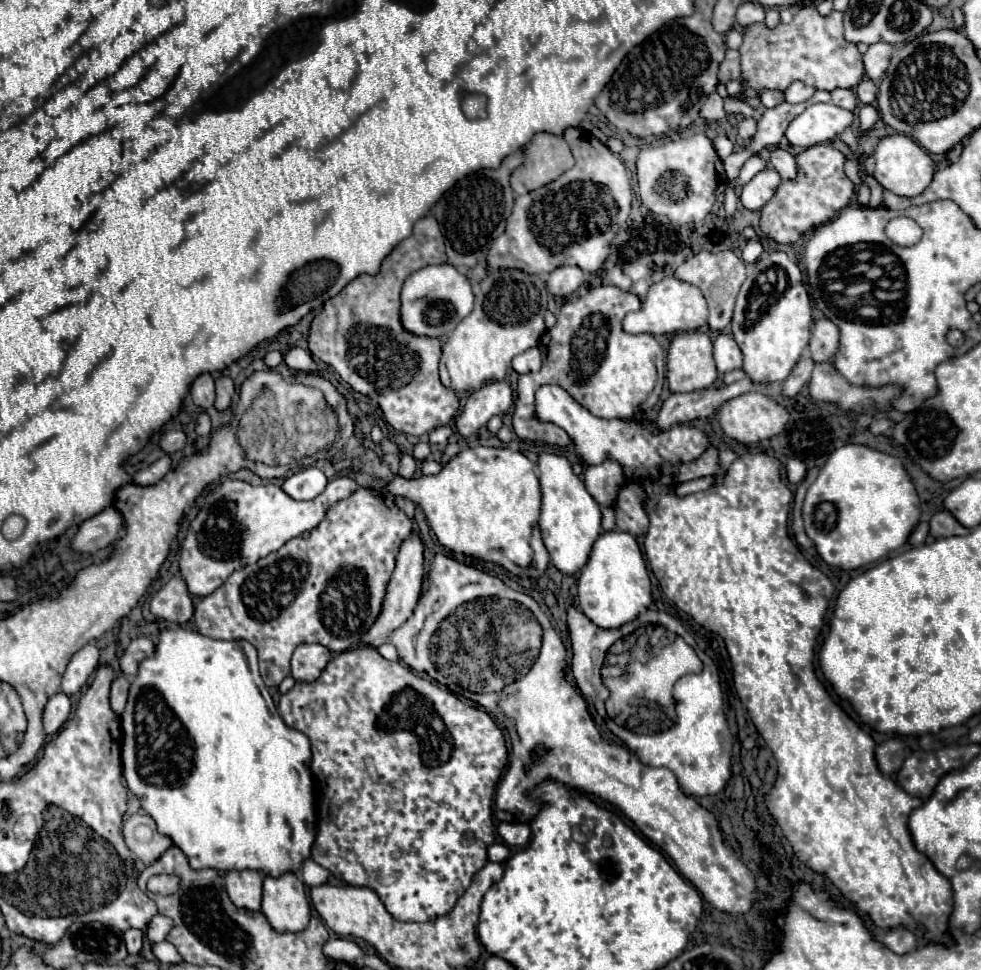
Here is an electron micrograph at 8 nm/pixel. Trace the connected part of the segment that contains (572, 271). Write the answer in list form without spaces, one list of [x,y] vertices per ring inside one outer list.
[[[559,267],[547,279],[547,289],[555,297],[569,297],[585,281],[579,267]]]

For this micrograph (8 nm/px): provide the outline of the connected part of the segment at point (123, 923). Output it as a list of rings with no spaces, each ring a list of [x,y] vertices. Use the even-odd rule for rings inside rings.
[[[127,881],[127,885],[123,885],[123,893],[119,893],[111,905],[103,905],[103,909],[95,909],[95,913],[87,913],[83,921],[89,923],[95,919],[107,927],[127,931],[131,927],[145,929],[153,915],[157,915],[155,903],[137,887],[137,881]]]

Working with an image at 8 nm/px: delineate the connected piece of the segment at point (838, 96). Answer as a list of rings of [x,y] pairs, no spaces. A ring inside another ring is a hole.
[[[835,89],[831,91],[831,103],[843,107],[843,109],[849,109],[853,111],[857,107],[857,97],[855,97],[855,91],[853,89]]]

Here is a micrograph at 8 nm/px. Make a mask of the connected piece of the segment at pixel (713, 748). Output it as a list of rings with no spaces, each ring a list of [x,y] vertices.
[[[647,611],[645,615],[641,615],[637,619],[637,623],[655,623],[655,625],[661,625],[661,627],[681,635],[695,649],[699,659],[703,661],[703,671],[683,675],[675,683],[673,697],[677,697],[677,723],[669,731],[640,735],[625,729],[625,727],[615,725],[611,719],[609,719],[607,727],[633,753],[637,753],[637,757],[643,765],[671,769],[679,781],[681,791],[687,797],[715,795],[727,785],[727,781],[731,777],[731,733],[729,733],[729,725],[727,725],[725,711],[723,711],[723,691],[719,685],[719,669],[717,669],[715,661],[697,647],[695,639],[685,631],[685,627],[673,615],[667,615],[663,611]]]

